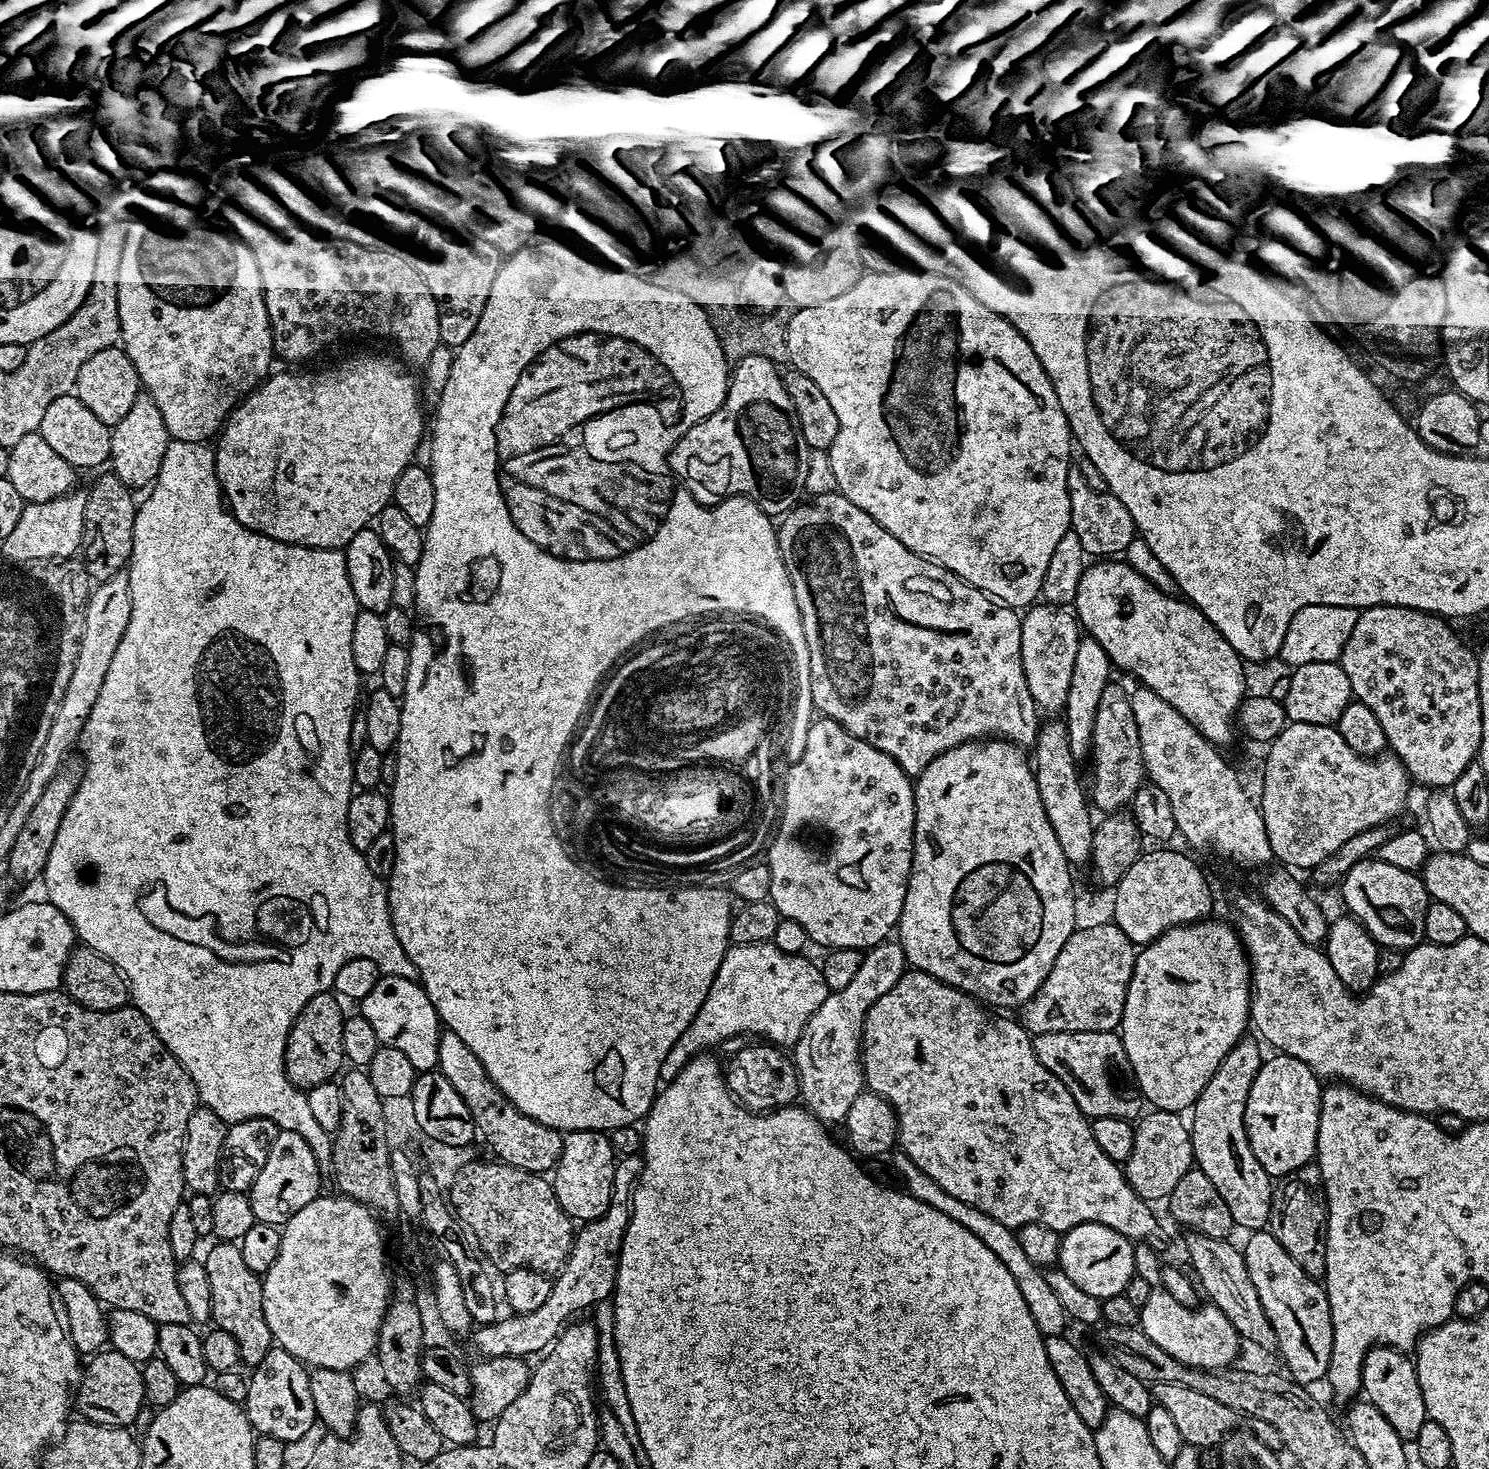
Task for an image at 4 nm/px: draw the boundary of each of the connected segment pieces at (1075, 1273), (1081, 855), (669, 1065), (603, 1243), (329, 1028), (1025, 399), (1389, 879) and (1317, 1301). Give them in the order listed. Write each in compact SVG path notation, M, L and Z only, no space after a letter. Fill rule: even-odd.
M1079 1224L1061 1235L1058 1266L1070 1282L1102 1302L1111 1296L1121 1295L1132 1281L1136 1275L1135 1253L1133 1241L1118 1234L1118 1230L1110 1230L1110 1226L1101 1224Z
M1045 719L1041 723L1036 732L1034 751L1036 753L1031 753L1030 763L1036 773L1038 794L1042 794L1046 818L1050 818L1050 826L1054 826L1054 835L1058 837L1058 846L1062 846L1062 854L1066 854L1069 865L1087 865L1092 859L1092 839L1096 833L1092 820L1093 809L1090 807L1085 781L1080 781L1081 765L1074 754L1070 754L1070 734L1063 719Z
M771 942L767 944L732 944L728 953L722 958L722 966L718 966L718 974L710 986L710 994L706 994L706 1002L698 1010L694 1022L674 1042L670 1054L666 1054L666 1062L660 1067L661 1081L667 1082L676 1077L695 1056L712 1050L715 1044L728 1040L731 1036L744 1036L753 1032L756 1038L763 1038L777 1046L795 1046L800 1040L806 1022L826 1002L830 989L826 986L821 965L811 964L807 955L786 954L778 950Z
M621 1155L616 1161L614 1170L614 1190L612 1201L606 1214L597 1220L589 1220L584 1228L575 1233L572 1249L568 1259L564 1261L558 1275L552 1280L550 1298L538 1306L538 1310L530 1310L530 1314L508 1314L508 1317L497 1318L492 1324L482 1324L475 1329L472 1344L484 1358L502 1358L503 1356L519 1356L532 1358L535 1352L547 1353L561 1332L568 1327L570 1321L579 1312L592 1308L609 1299L616 1291L618 1278L618 1262L622 1242L626 1234L626 1226L632 1221L632 1192L636 1189L642 1171L642 1160L639 1155Z
M320 992L314 998L310 998L292 1023L287 1038L284 1065L292 1084L307 1090L314 1085L329 1083L339 1075L346 1062L342 1050L344 1022L345 1018L342 1016L335 993Z
M897 270L892 274L878 274L865 271L846 294L818 306L795 309L785 330L787 363L795 371L806 374L810 382L815 382L818 390L826 394L830 406L834 406L834 414L838 414L838 438L834 438L827 450L838 491L850 498L858 510L866 510L878 526L894 534L894 538L914 554L941 564L946 571L953 572L1009 608L1027 609L1041 599L1046 566L1050 566L1050 557L1054 555L1058 542L1062 542L1062 534L1070 530L1072 522L1066 486L1072 448L1074 452L1072 428L1046 370L1040 365L1034 350L1030 350L1026 338L1022 338L1010 322L986 310L986 306L966 294L966 290L950 278L933 272L908 271L912 272Z
M1369 858L1358 862L1342 881L1344 904L1356 921L1372 935L1381 948L1407 950L1424 940L1424 919L1430 897L1417 873L1398 870L1390 862Z
M1256 1230L1245 1244L1242 1244L1246 1270L1250 1274L1250 1282L1254 1282L1254 1290L1258 1290L1258 1299L1262 1301L1262 1310L1266 1310L1266 1318L1270 1318L1270 1326L1274 1326L1276 1348L1284 1359L1287 1375L1301 1386L1312 1386L1325 1379L1330 1366L1332 1353L1332 1319L1330 1318L1330 1302L1328 1293L1321 1281L1315 1276L1306 1274L1286 1250L1282 1250L1282 1242L1272 1236L1271 1231Z

